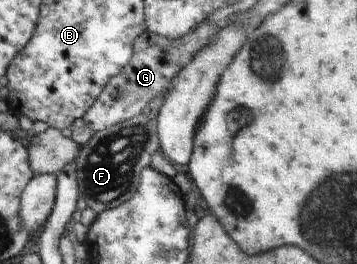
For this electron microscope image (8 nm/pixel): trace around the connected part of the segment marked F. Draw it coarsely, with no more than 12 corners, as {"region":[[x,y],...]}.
{"region":[[143,113],[95,131],[74,160],[99,214],[127,202],[160,150]]}

